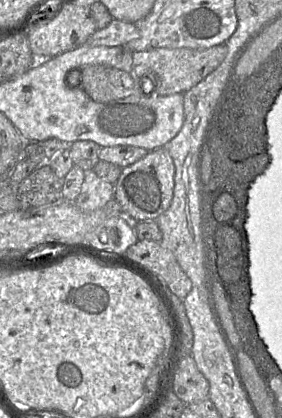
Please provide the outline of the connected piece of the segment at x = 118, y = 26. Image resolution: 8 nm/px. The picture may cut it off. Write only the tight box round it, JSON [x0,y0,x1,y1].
[84,19,139,47]

